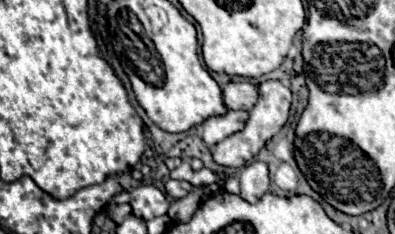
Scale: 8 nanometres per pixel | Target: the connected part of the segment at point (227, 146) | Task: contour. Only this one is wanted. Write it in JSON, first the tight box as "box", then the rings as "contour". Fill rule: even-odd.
{"box":[212,80,292,168],"contour":[[[268,80],[262,82],[258,86],[258,102],[256,106],[250,110],[250,120],[246,122],[246,128],[242,132],[232,134],[230,138],[218,142],[216,146],[212,146],[212,156],[218,164],[222,166],[232,166],[232,168],[240,168],[246,162],[252,162],[254,156],[260,152],[260,148],[274,136],[280,132],[280,128],[288,122],[290,116],[290,104],[292,104],[292,90],[288,86],[284,86],[280,80]]]}

